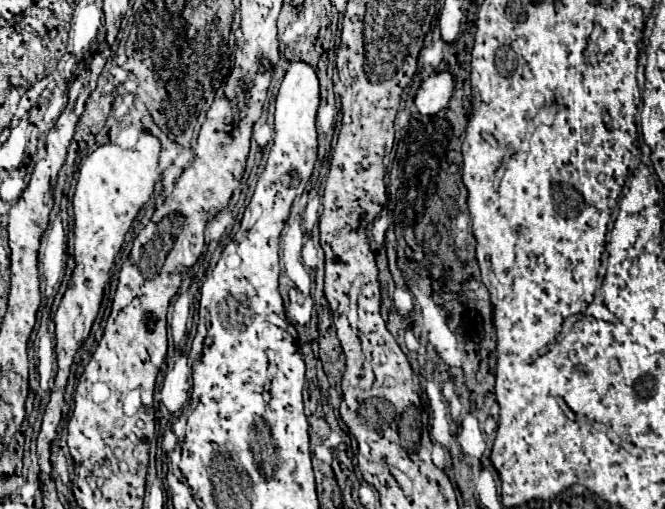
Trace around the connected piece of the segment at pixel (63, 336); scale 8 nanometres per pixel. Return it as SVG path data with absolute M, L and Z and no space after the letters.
M142 134L134 150L122 150L120 146L100 146L82 164L76 182L76 192L72 198L74 208L74 260L76 268L68 282L66 294L54 316L56 324L56 358L58 374L56 388L64 390L70 374L70 366L76 350L88 338L90 328L98 316L104 286L109 281L110 268L116 254L124 244L124 236L132 226L132 220L140 208L150 200L154 192L154 182L158 178L158 156L160 142Z

